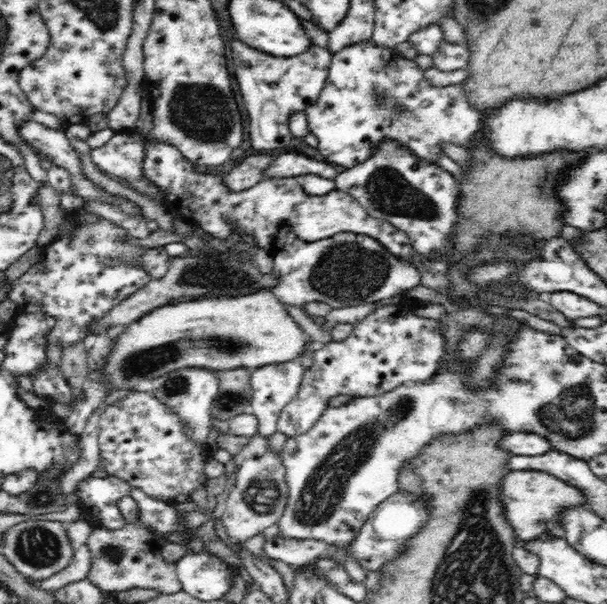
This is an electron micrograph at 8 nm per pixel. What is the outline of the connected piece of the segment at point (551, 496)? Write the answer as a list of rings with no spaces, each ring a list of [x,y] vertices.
[[[530,469],[506,474],[500,492],[504,516],[510,522],[512,530],[516,532],[520,543],[536,540],[538,536],[546,534],[550,526],[561,533],[559,516],[572,505],[587,504],[585,496],[577,488],[547,472],[530,472]]]

